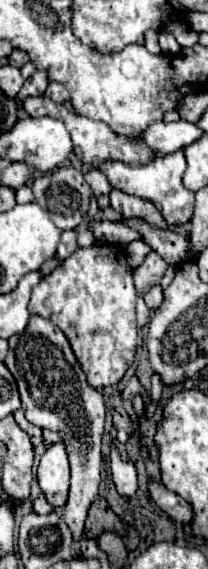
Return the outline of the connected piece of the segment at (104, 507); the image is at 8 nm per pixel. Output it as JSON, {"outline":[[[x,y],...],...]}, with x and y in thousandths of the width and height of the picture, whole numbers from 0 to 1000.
{"outline":[[[466,875],[438,893],[428,893],[428,907],[409,917],[409,942],[438,949],[466,949],[495,935],[553,935],[563,942],[582,942],[620,963],[639,963],[639,953],[659,953],[659,938],[639,928],[620,928],[611,921],[591,921],[543,896],[524,893],[514,879]]]}

